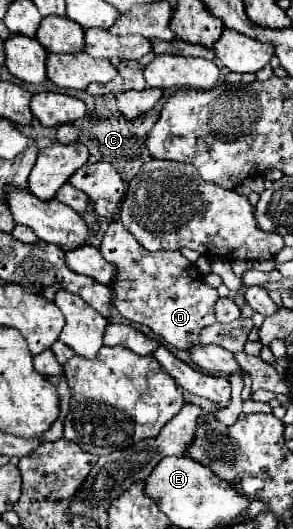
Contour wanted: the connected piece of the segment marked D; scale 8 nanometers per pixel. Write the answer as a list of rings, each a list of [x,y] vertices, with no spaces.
[[[112,221],[100,245],[100,253],[116,267],[116,277],[110,287],[118,313],[130,323],[150,327],[164,343],[186,351],[198,341],[202,327],[216,321],[216,289],[206,285],[204,275],[200,275],[196,265],[182,257],[180,251],[146,251],[120,221]]]

